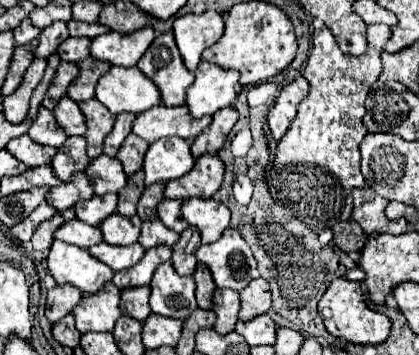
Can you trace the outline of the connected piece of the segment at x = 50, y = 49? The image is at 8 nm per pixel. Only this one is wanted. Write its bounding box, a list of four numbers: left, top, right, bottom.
[34,22,68,58]

